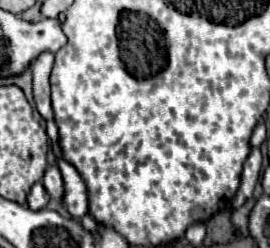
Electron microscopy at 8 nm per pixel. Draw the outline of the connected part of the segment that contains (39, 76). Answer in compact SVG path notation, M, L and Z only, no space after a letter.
M43 52L37 56L37 60L31 64L33 70L33 96L39 114L45 120L53 120L53 108L49 98L49 76L53 68L53 52Z

